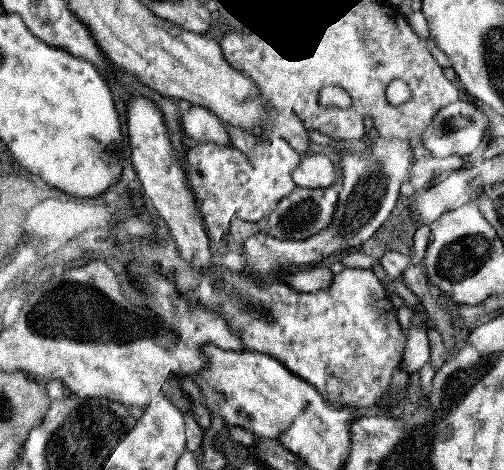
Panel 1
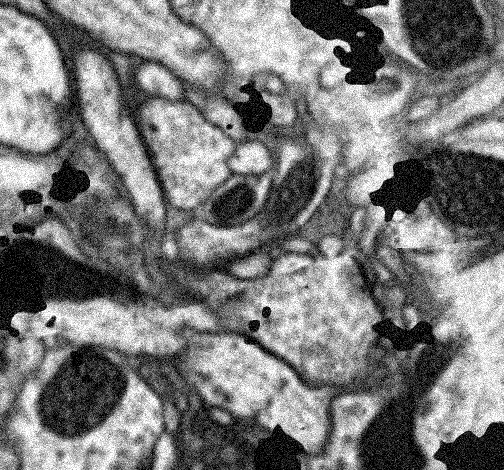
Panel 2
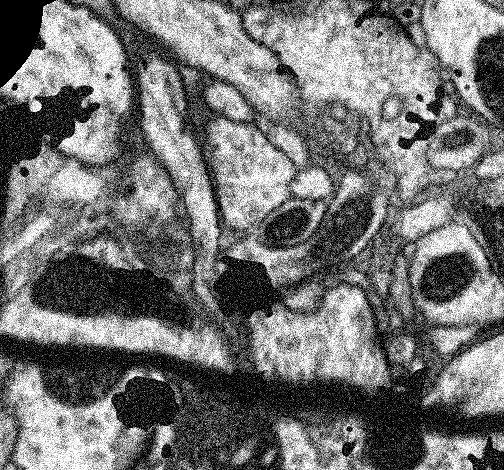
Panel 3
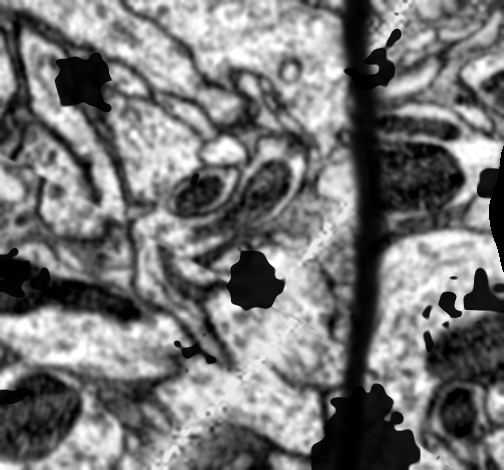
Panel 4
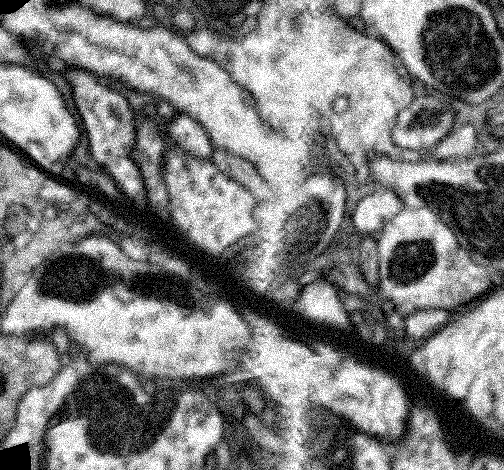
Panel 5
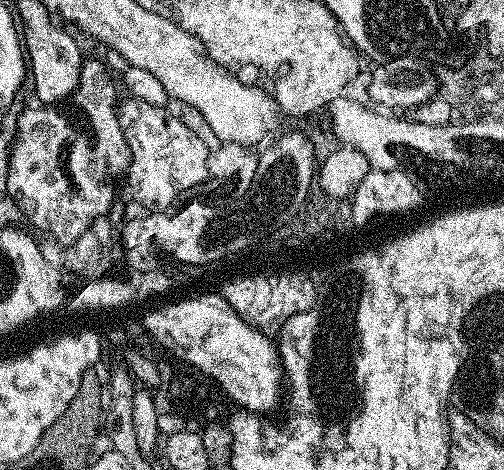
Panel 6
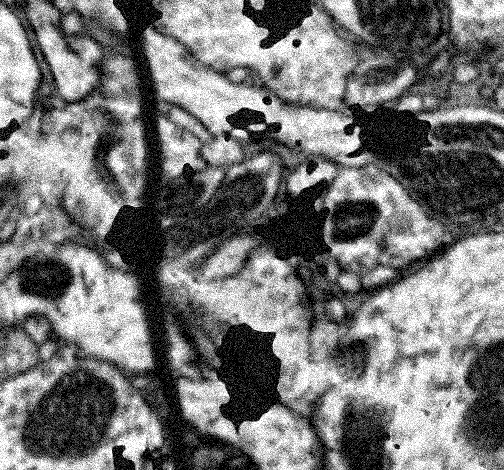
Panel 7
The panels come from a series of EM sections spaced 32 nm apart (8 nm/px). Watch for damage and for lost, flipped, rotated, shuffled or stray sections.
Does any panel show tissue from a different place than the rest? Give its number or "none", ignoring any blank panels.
none

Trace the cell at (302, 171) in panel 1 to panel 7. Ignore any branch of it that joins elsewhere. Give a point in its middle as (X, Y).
(223, 151)

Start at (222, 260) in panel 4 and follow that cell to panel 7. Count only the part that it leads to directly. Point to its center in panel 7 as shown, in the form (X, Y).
(230, 259)

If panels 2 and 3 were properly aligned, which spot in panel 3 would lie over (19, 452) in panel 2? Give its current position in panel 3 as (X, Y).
(20, 415)

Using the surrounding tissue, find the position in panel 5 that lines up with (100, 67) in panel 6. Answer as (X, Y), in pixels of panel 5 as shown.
(151, 121)

